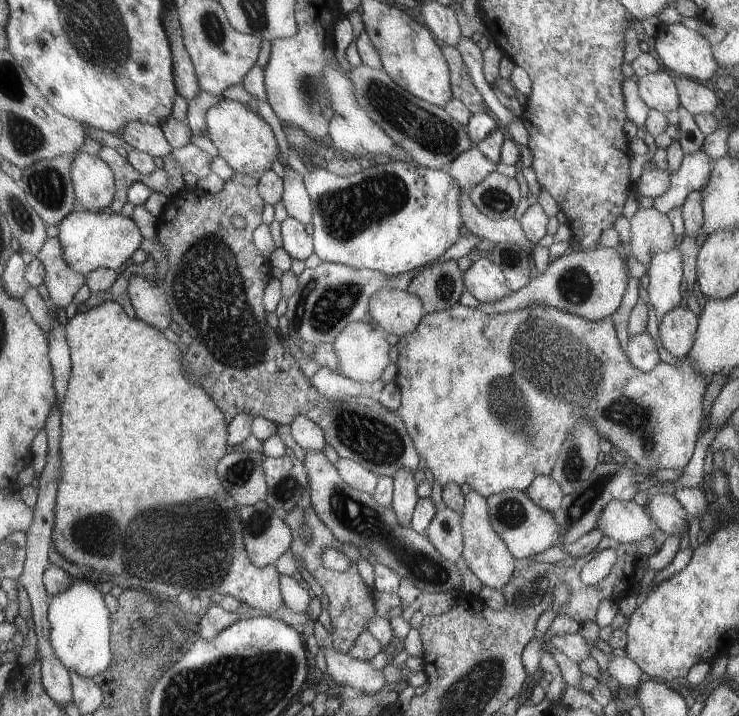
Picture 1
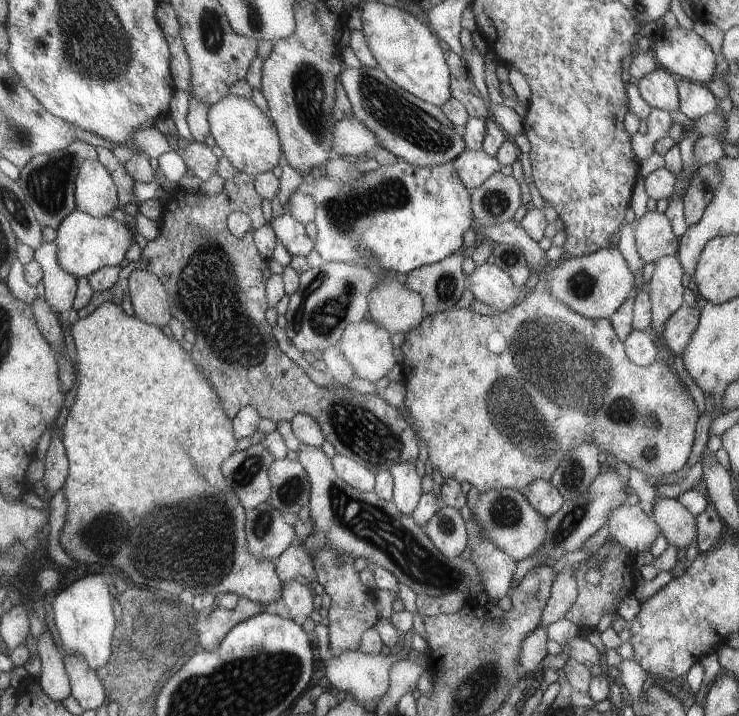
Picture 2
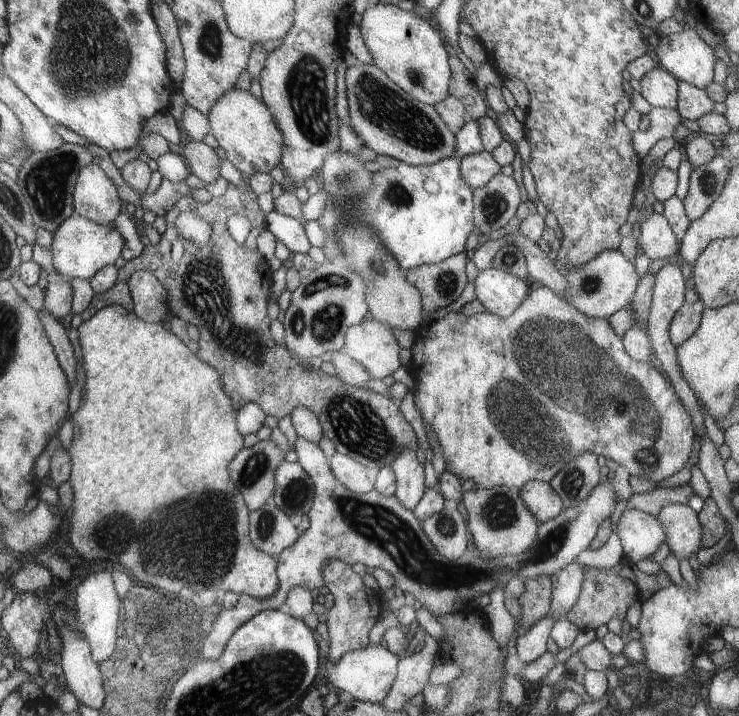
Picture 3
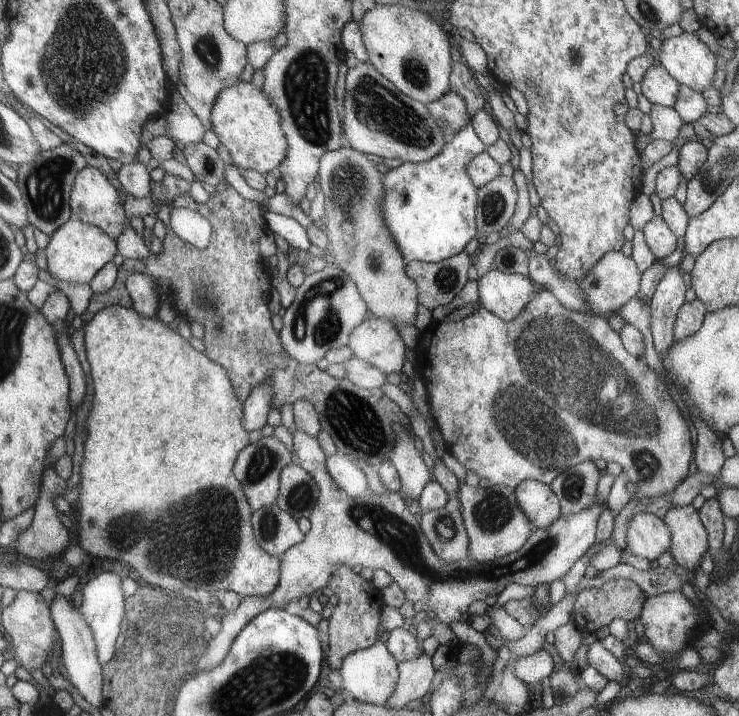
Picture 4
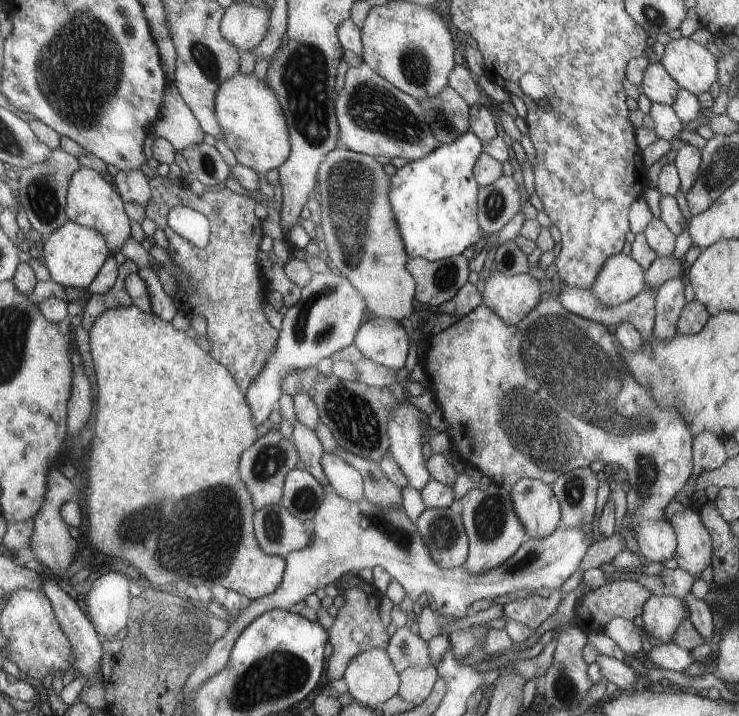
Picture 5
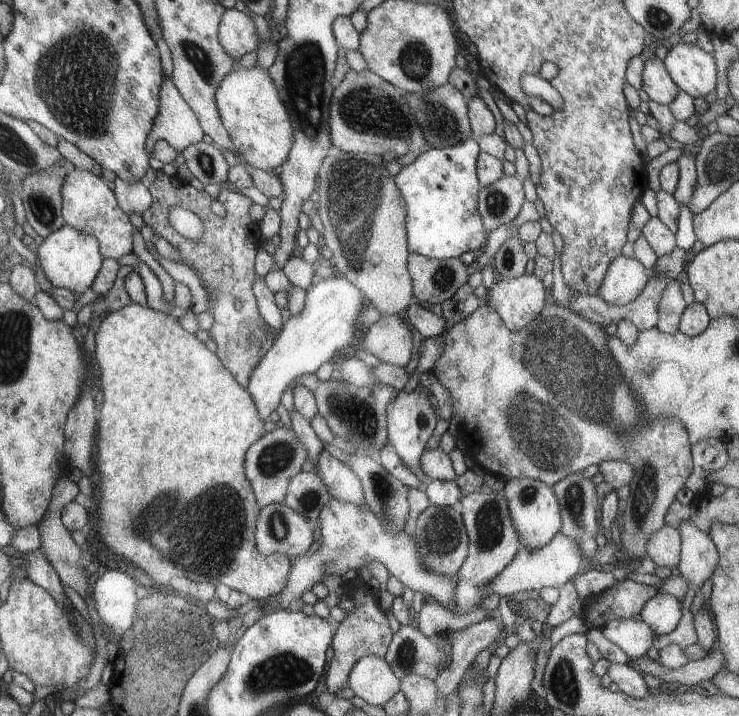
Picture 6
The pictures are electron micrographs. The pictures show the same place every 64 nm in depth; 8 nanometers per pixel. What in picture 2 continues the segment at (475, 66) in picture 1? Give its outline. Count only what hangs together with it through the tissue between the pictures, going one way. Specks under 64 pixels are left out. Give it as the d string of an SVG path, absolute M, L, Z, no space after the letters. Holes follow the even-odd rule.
M464 50L464 60L471 70L472 80L480 92L480 96L484 98L486 106L490 106L490 115L493 120L496 121L500 128L510 134L510 136L520 135L524 133L523 118L516 109L506 107L506 105L500 106L496 102L492 102L490 98L490 92L486 87L486 66L484 54L475 50Z

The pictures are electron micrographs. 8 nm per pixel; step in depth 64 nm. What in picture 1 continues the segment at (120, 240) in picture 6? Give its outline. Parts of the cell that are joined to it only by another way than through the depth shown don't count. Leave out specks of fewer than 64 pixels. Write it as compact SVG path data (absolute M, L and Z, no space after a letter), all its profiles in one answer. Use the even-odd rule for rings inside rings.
M78 152L70 172L77 208L98 212L100 208L106 208L112 202L114 174L102 158Z

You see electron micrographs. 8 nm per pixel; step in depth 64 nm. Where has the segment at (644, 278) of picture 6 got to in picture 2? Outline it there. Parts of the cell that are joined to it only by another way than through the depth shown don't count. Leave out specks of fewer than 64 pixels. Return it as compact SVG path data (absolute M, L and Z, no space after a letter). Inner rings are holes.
M608 247L582 258L563 257L554 263L552 274L546 279L546 286L558 302L564 302L568 308L586 318L600 320L609 319L626 302L628 294L636 288L635 280L634 273L618 247Z

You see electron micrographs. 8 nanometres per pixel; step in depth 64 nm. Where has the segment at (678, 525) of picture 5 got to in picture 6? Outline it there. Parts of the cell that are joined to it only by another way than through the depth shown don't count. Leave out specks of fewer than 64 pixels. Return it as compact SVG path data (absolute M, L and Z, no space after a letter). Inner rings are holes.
M682 522L678 526L678 530L681 534L681 553L680 553L680 562L678 562L678 570L680 574L688 580L688 592L684 596L682 602L682 618L678 622L678 626L668 633L662 636L661 644L662 646L676 643L681 648L684 648L688 645L698 643L698 638L696 634L696 629L693 623L693 615L690 610L690 606L693 602L693 599L696 595L696 592L702 588L705 581L712 578L714 570L718 568L718 559L720 558L720 553L717 550L717 545L714 544L712 537L702 530L698 530L692 522Z

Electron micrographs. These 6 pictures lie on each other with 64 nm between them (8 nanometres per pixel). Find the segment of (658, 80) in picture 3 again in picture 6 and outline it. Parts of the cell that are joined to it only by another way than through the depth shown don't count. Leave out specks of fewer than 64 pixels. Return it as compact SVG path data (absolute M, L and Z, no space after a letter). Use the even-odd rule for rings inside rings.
M658 57L645 62L642 89L648 94L650 100L662 105L670 104L678 94L676 81L670 76L665 61Z

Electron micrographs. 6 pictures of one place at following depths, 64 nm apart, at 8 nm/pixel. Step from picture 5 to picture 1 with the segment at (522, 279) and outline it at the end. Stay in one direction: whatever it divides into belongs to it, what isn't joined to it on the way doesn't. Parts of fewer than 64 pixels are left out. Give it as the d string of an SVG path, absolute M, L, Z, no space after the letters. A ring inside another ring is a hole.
M488 257L473 262L464 276L465 290L480 302L496 304L504 296L512 294L504 270Z

